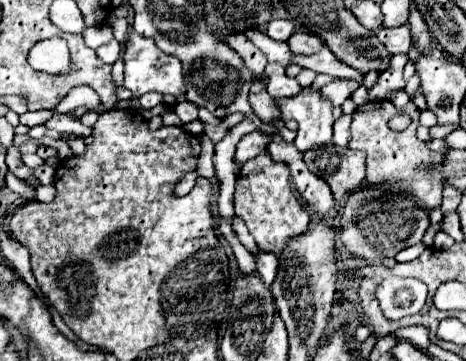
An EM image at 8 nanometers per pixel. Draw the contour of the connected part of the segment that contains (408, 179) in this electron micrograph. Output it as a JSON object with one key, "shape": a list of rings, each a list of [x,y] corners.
{"shape":[[[376,100],[376,102],[366,102],[364,106],[360,106],[354,114],[354,122],[352,122],[352,134],[350,134],[350,142],[348,146],[354,148],[354,150],[364,150],[366,152],[366,180],[374,186],[384,186],[378,188],[384,188],[386,190],[392,190],[392,192],[407,192],[426,210],[432,210],[436,206],[442,204],[442,184],[440,184],[440,172],[434,170],[428,170],[430,166],[436,166],[440,164],[440,160],[444,160],[444,154],[438,154],[438,152],[432,152],[426,144],[422,144],[418,138],[416,138],[416,128],[418,128],[418,118],[420,118],[420,110],[416,108],[414,102],[408,102],[406,104],[406,110],[410,116],[412,116],[412,124],[404,130],[404,132],[394,132],[390,130],[386,124],[388,120],[398,114],[400,110],[390,102],[390,100]]]}

